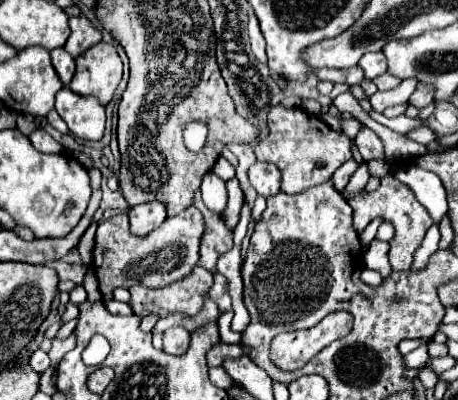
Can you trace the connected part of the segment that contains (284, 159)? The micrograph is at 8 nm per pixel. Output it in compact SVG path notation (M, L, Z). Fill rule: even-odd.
M276 105L268 113L270 133L264 141L256 145L258 161L274 163L282 173L284 193L302 193L314 185L322 185L332 177L332 173L348 159L352 159L352 139L342 131L328 129L328 125L302 109L284 109Z

